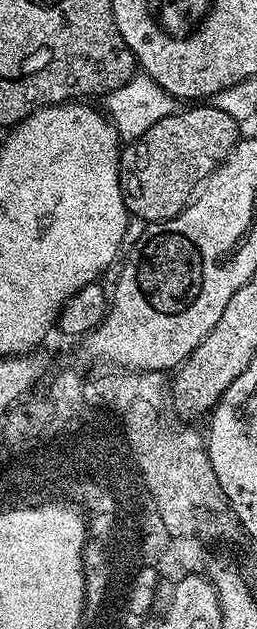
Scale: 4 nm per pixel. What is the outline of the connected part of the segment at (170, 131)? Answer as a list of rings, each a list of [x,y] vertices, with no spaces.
[[[191,105],[188,111],[176,110],[175,114],[157,121],[140,139],[128,142],[119,157],[119,184],[128,212],[144,224],[164,223],[174,215],[180,215],[191,202],[197,188],[210,177],[219,164],[230,155],[236,143],[240,142],[240,120],[221,113],[213,105]]]

